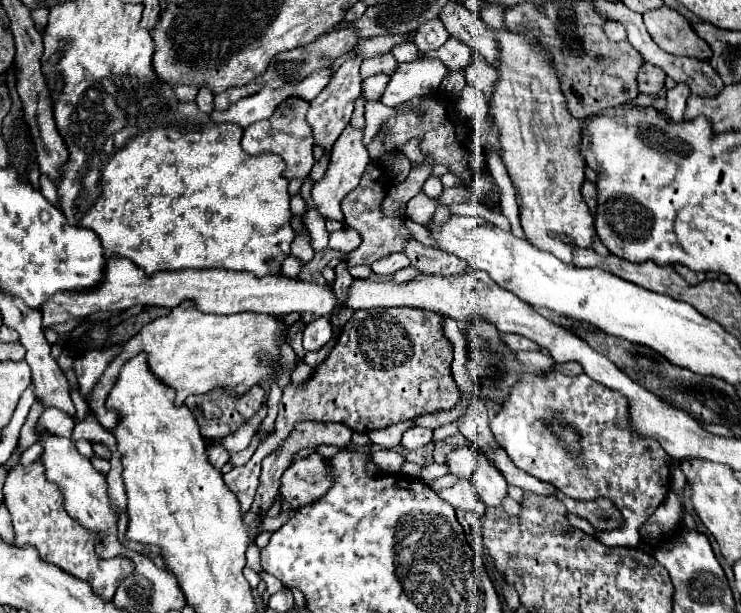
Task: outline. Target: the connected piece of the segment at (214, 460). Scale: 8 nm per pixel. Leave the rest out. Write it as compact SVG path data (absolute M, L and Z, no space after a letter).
M212 444L208 446L208 458L210 458L210 464L220 470L228 462L228 450L220 444Z

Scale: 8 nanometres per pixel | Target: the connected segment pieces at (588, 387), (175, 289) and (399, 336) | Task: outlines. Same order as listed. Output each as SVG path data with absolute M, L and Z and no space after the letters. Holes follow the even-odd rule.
M562 372L550 374L524 374L510 390L508 398L502 402L500 412L490 422L492 434L500 448L506 450L510 460L524 470L526 474L554 484L558 490L568 494L574 500L594 500L594 498L608 498L622 514L620 530L604 533L604 539L597 539L605 546L638 548L640 544L640 526L656 512L656 508L666 500L672 478L670 478L670 456L662 450L662 446L654 438L646 438L638 434L628 416L628 400L622 398L618 390L602 386L594 382L590 376L566 376ZM554 418L566 422L570 428L576 430L580 436L580 456L574 458L562 442L550 430Z
M110 258L106 266L106 278L98 290L90 294L56 294L44 304L42 316L44 326L66 322L70 318L82 318L96 312L120 314L136 304L154 304L174 308L182 302L192 302L202 312L234 314L234 312L258 312L270 316L284 316L290 312L308 312L328 316L338 308L338 298L330 284L312 284L286 276L254 276L252 272L230 272L230 270L178 270L158 272L148 278L138 266L126 258Z
M412 308L358 310L346 322L330 356L304 384L288 384L282 390L274 434L264 440L252 460L224 474L226 486L236 494L240 510L248 512L258 488L260 462L272 454L294 430L296 422L340 422L354 432L372 432L412 420L420 414L450 410L460 400L452 378L452 344L442 332L442 316Z

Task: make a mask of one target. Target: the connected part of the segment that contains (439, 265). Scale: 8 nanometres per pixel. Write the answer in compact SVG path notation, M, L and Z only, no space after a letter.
M410 240L404 248L408 258L412 260L412 266L420 270L422 274L436 274L436 276L452 276L452 274L464 274L470 270L468 262L462 262L454 254L448 254L440 248L430 248L420 244L418 240Z

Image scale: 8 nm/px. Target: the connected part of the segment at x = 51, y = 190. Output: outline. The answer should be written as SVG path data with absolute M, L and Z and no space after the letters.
M46 174L40 176L40 192L42 192L52 204L56 204L56 186L54 186L54 182L50 182L50 178L48 178Z

